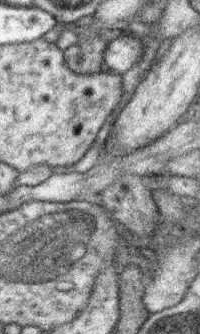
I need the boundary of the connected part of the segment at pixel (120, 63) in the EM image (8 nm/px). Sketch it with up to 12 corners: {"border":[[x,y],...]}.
{"border":[[120,34],[106,45],[107,71],[122,74],[144,55],[139,38]]}

